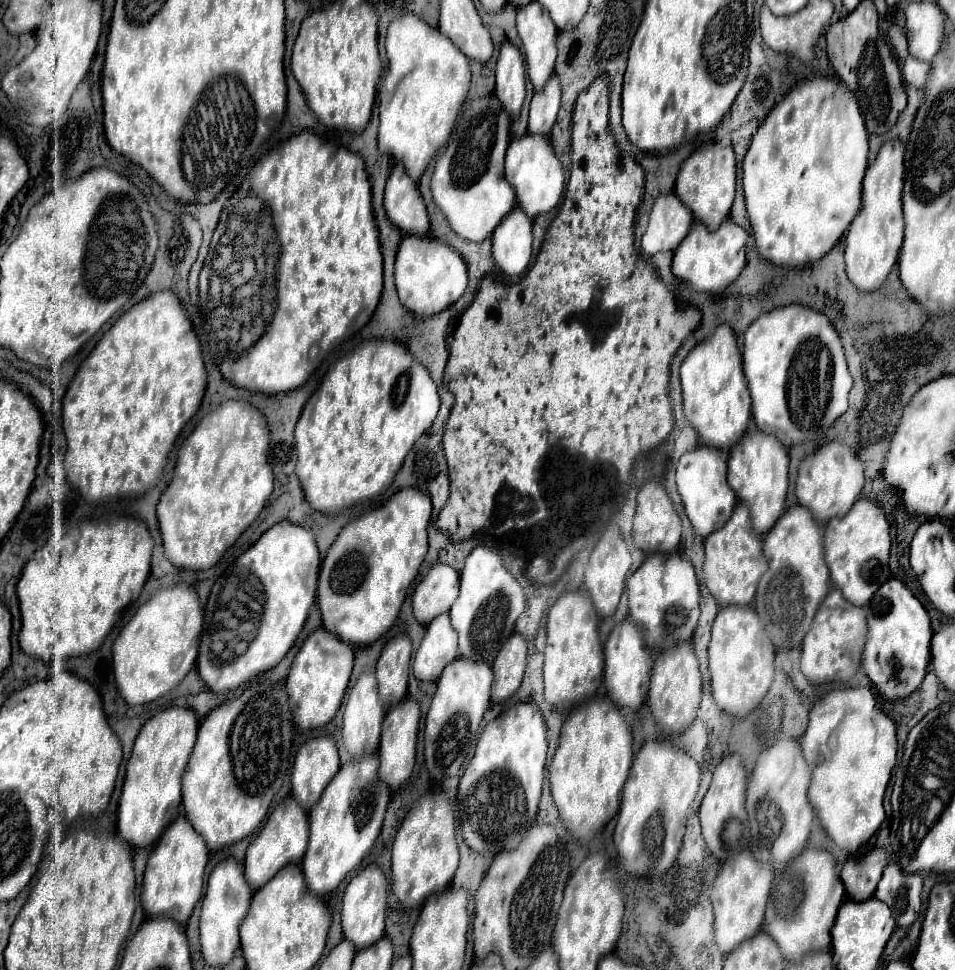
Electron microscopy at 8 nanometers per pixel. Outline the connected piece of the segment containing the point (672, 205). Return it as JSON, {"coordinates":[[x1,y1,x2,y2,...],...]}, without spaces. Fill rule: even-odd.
{"coordinates":[[662,194,656,198,648,216,648,228,642,236,644,254,652,256,662,250,674,250,688,234,690,224,692,212,688,206,684,206,674,194]]}

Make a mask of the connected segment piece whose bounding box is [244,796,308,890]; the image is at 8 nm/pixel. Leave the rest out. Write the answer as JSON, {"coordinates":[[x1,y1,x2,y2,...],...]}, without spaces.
{"coordinates":[[286,796,268,816,264,828,260,830,260,834,252,840,252,844,246,850,246,860,244,860,244,868,246,868,246,878,248,884,258,890,260,886,264,886,270,878,276,876,276,872,290,864,290,862,300,862,304,856,304,850,308,846,308,814,302,810,302,806,296,802,296,798]]}

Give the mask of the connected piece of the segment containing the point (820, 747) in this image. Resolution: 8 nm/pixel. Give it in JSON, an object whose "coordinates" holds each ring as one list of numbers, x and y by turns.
{"coordinates":[[868,686,830,690,822,696,810,710,808,728,800,740,804,756,810,754,812,762,812,782,808,798,818,812,820,824,838,848,846,852,856,852,858,846,866,844,870,836,880,828,884,820,884,792,890,782,892,768,896,764,896,724,878,708,876,698]]}

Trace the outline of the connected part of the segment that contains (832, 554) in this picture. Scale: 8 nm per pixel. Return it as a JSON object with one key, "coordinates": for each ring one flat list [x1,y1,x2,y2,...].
{"coordinates":[[860,498,844,518,832,518,824,532,824,548,832,582,842,590,848,602,864,606,890,576,890,526,882,502]]}

